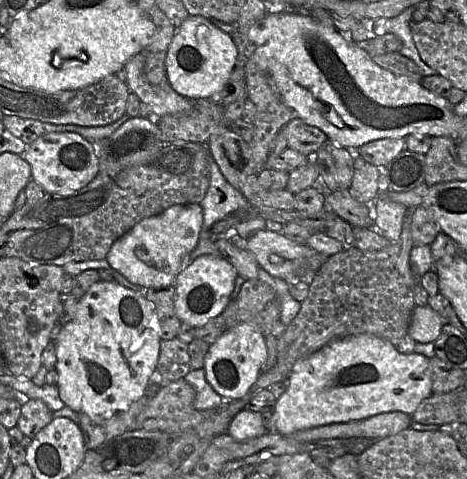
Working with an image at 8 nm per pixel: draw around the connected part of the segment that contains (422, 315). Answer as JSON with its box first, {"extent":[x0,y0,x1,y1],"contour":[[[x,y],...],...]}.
{"extent":[408,306,448,343],"contour":[[[416,306],[411,316],[408,336],[418,343],[434,343],[445,323],[448,322],[430,306]]]}

